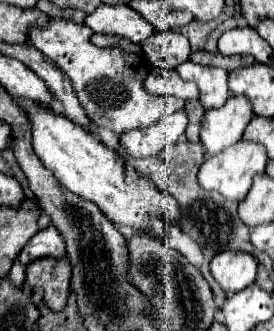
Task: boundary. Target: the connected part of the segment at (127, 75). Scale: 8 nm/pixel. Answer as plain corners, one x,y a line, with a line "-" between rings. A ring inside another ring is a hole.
50,19
46,27
30,27
30,43
52,59
72,81
80,105
90,121
106,127
118,135
154,125
160,117
184,109
184,99
168,95
150,95
144,89
144,79
150,73
150,63
144,55
126,53
118,47
96,47
90,37
92,31
68,19

